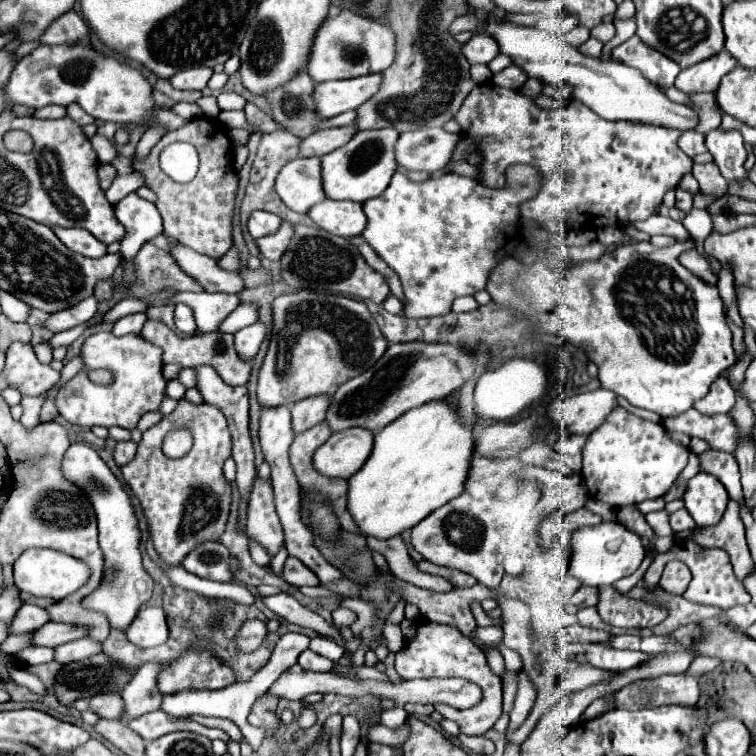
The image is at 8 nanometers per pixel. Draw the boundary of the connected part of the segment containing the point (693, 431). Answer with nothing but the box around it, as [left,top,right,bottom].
[661,409,739,453]

